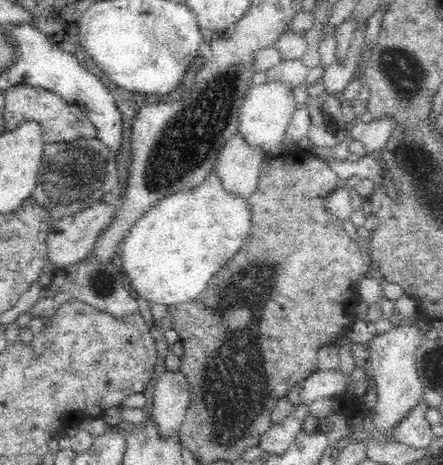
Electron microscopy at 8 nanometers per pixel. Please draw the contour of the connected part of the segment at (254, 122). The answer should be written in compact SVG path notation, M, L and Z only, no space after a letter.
M267 81L264 84L250 84L245 92L237 117L239 128L250 145L262 145L268 151L284 141L286 127L298 108L298 92L292 82Z

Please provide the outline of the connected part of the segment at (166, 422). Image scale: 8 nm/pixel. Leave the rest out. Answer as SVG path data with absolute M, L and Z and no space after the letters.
M180 368L159 373L153 395L153 413L162 431L171 433L172 429L180 428L191 396L186 374Z

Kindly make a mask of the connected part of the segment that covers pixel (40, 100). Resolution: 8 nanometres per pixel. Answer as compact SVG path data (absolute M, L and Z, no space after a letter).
M18 85L6 90L6 106L4 108L4 127L6 130L15 129L20 123L27 120L42 123L44 142L70 142L76 139L91 139L95 136L95 130L89 121L87 114L80 108L60 98L52 91L41 86Z

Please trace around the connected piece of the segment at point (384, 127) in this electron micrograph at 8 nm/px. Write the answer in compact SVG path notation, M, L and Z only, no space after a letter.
M358 120L352 126L347 126L347 140L360 142L368 153L367 156L378 159L389 139L390 129L389 120L373 120L368 123Z

